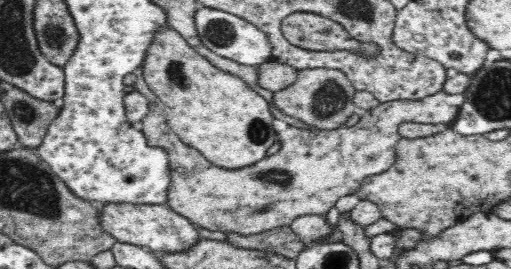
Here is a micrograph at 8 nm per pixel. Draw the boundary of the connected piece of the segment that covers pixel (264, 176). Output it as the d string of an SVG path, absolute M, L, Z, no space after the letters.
M143 66L134 72L135 90L141 92L149 101L149 111L138 126L147 138L148 145L162 147L168 152L170 166L170 186L168 186L168 202L166 205L178 214L185 216L198 228L219 230L220 232L236 232L244 236L258 234L279 226L288 226L299 216L326 215L335 206L336 201L347 194L356 193L360 182L366 176L374 176L388 170L396 162L396 145L400 137L400 126L404 123L424 125L450 125L457 118L459 107L450 106L446 102L446 93L440 92L421 98L420 100L401 100L380 103L376 108L367 110L356 126L342 126L335 130L304 130L289 126L278 133L280 150L257 163L239 169L224 169L213 165L198 149L184 144L171 131L165 119L162 102L149 89L143 79Z

